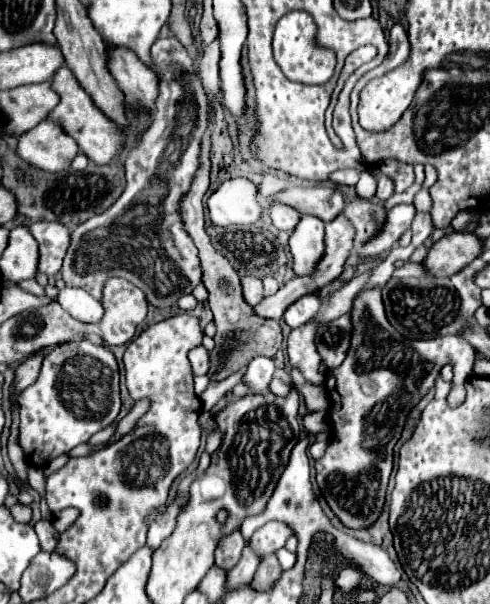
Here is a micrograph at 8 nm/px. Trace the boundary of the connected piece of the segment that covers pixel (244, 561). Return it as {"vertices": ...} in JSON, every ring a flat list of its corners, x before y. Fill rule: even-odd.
{"vertices":[[246,541,246,547,244,547,244,551,242,551,240,561,238,561,236,567,230,569,230,573,228,573,228,585,230,585,230,587,240,587,240,585,248,583,248,581,254,577,258,563,260,563,260,557,254,555,254,551,250,551,250,543]]}

